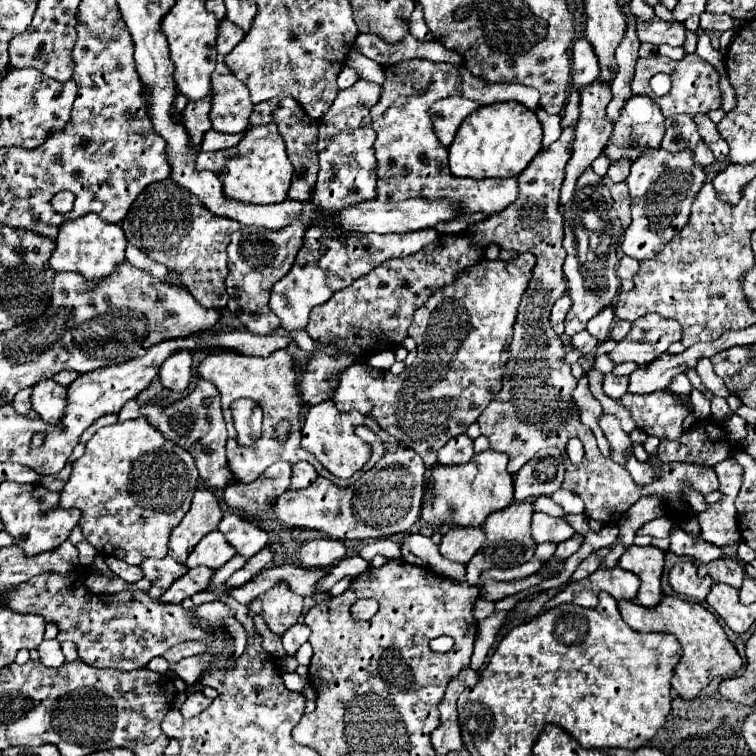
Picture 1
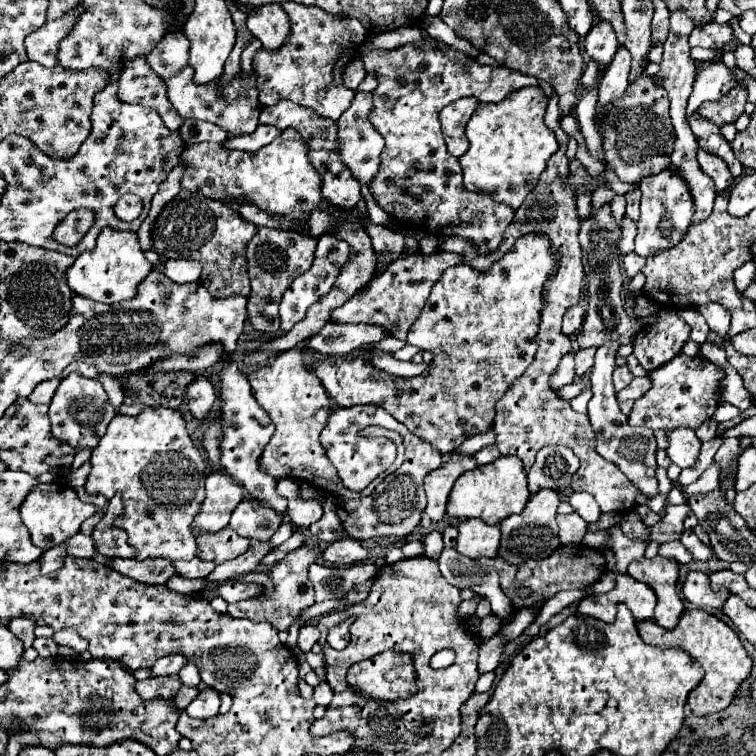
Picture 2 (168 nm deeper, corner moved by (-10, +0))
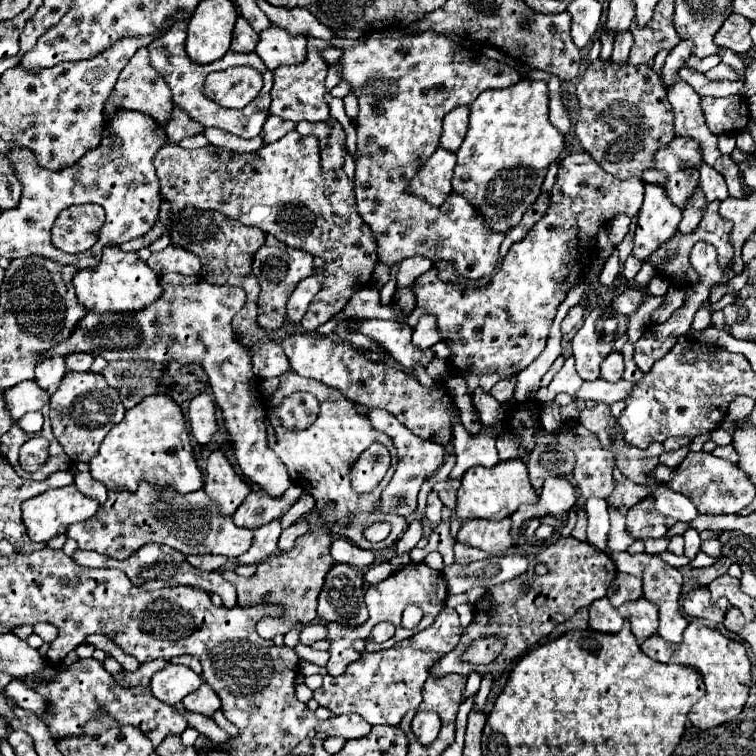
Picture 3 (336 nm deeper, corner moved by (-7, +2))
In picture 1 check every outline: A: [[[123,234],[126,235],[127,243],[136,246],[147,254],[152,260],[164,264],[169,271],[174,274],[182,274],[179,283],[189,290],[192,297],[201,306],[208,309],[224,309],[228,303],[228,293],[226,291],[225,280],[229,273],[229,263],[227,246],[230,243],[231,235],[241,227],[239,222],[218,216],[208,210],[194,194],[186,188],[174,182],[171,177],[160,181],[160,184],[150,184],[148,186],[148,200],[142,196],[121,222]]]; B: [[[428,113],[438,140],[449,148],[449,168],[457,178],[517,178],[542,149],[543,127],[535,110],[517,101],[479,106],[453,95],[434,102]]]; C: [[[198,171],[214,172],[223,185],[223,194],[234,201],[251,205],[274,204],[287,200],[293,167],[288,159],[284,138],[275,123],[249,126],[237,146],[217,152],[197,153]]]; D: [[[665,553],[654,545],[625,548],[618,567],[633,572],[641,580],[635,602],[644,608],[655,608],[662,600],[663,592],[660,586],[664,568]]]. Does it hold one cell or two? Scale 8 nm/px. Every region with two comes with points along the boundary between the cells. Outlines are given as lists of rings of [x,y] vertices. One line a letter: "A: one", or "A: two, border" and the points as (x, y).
A: one
B: two, border (479, 106), (461, 121), (449, 147)
C: one
D: one

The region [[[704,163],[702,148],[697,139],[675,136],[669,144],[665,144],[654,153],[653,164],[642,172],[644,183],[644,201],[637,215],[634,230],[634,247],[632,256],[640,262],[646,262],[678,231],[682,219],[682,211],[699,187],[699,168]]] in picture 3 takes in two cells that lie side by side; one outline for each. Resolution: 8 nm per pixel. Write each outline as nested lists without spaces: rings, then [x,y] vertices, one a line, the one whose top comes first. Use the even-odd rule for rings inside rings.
[[[675,136],[669,144],[665,144],[654,153],[653,164],[642,172],[641,182],[644,185],[656,184],[666,190],[666,196],[674,207],[684,211],[688,202],[699,187],[699,168],[704,163],[702,148],[697,139],[685,136]]]
[[[656,184],[644,185],[644,201],[636,218],[632,256],[646,262],[677,233],[682,211],[670,203],[665,188]]]

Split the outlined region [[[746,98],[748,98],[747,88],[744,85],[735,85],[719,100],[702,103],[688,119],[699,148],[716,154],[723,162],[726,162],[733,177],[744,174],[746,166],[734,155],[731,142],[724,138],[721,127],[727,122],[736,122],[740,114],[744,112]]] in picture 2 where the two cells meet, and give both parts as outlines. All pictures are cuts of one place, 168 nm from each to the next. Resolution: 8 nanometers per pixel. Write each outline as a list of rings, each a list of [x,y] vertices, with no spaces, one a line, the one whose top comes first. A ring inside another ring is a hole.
[[[735,85],[719,100],[702,103],[696,113],[706,120],[714,122],[716,127],[722,127],[727,122],[736,122],[744,112],[747,103],[748,90],[744,85]]]
[[[693,113],[688,119],[690,129],[696,140],[699,148],[703,148],[706,152],[716,154],[723,162],[726,162],[728,169],[733,177],[741,176],[746,172],[746,166],[740,163],[731,147],[731,142],[728,142],[721,132],[721,127],[716,127],[714,122],[702,118],[698,113]]]

